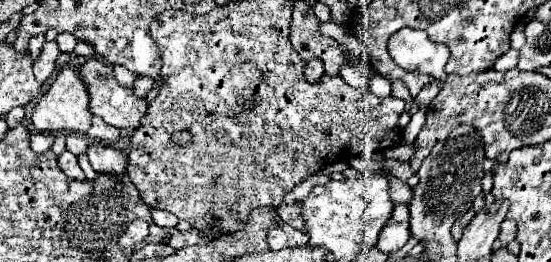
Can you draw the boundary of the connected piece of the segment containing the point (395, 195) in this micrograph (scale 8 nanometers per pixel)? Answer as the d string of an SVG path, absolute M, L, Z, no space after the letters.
M376 172L376 174L390 178L390 200L392 202L404 202L404 204L408 204L412 200L412 188L406 182L394 178L390 172Z

